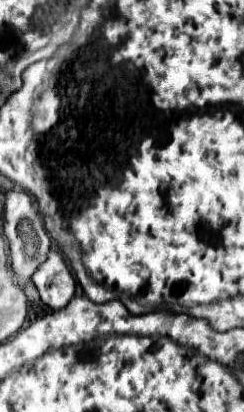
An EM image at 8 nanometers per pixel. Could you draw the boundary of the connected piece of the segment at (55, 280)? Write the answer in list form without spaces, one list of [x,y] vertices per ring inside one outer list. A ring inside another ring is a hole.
[[[57,249],[47,253],[47,261],[39,265],[31,279],[41,295],[41,301],[51,309],[63,309],[75,295],[75,279]]]

